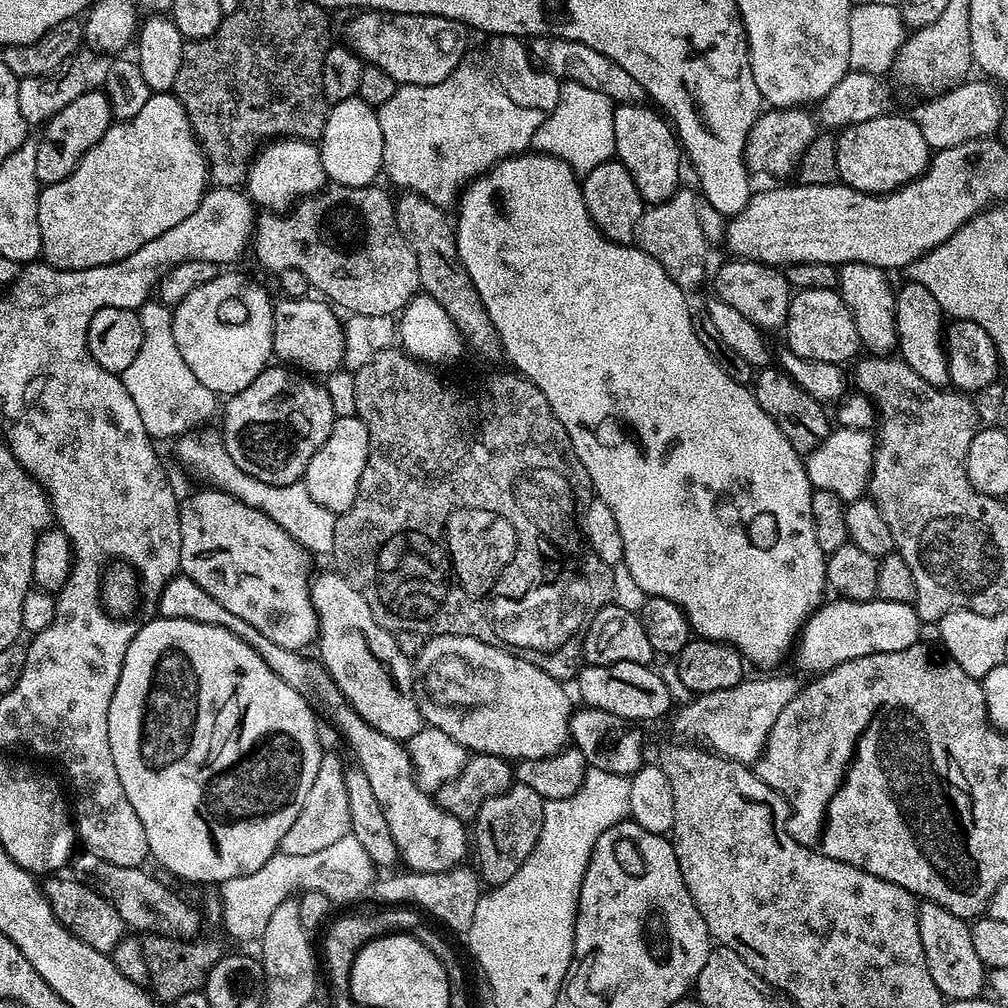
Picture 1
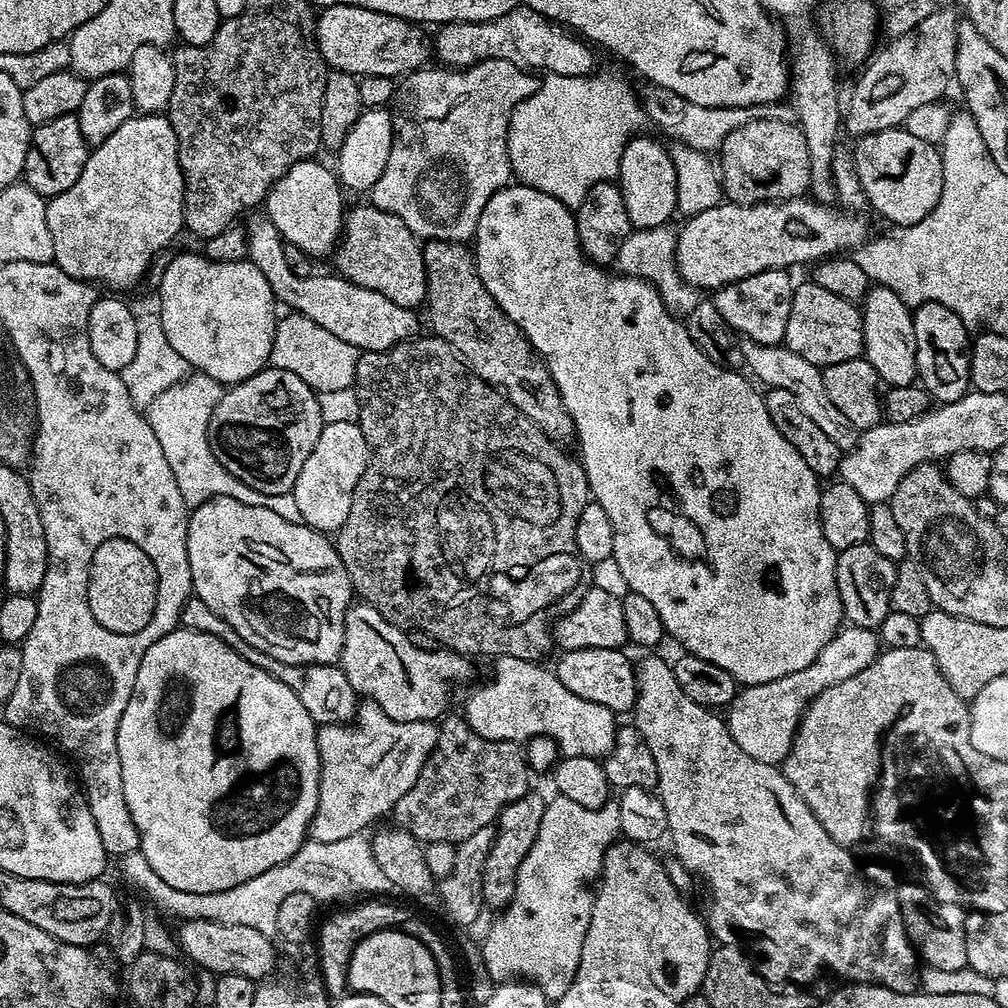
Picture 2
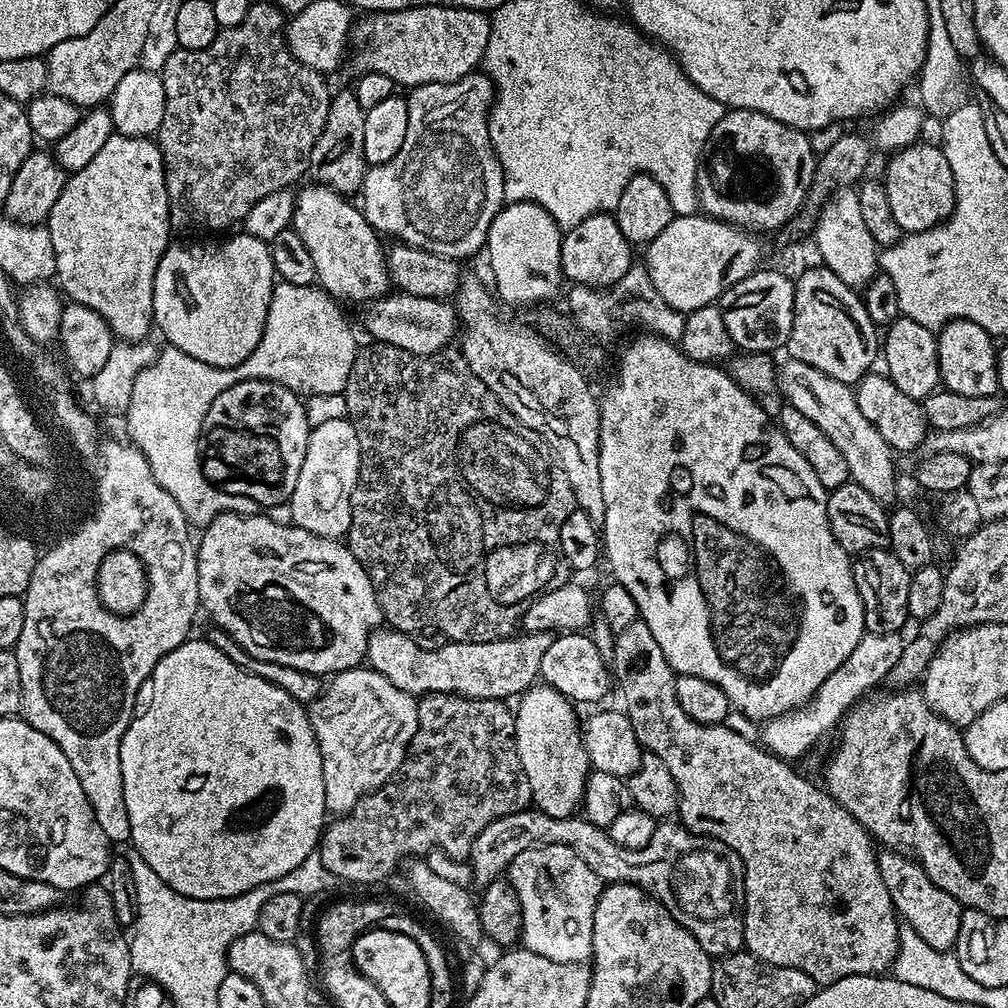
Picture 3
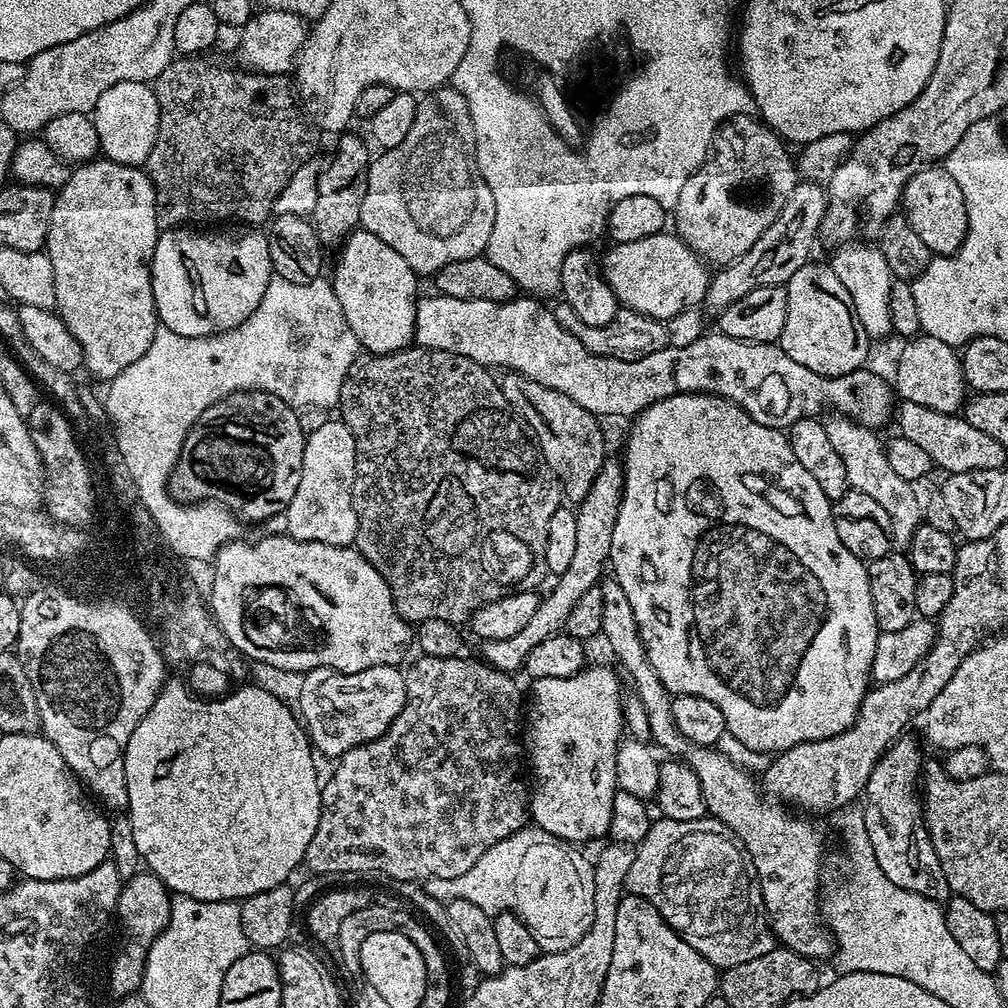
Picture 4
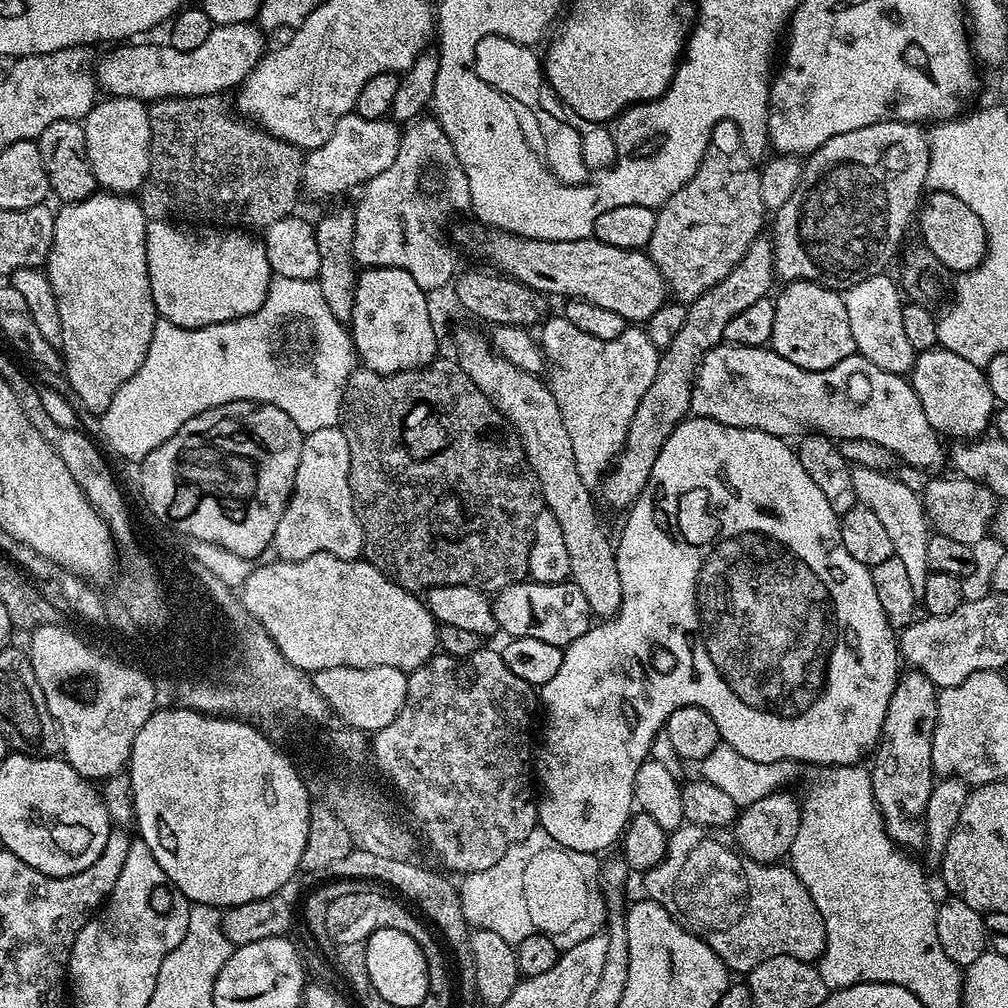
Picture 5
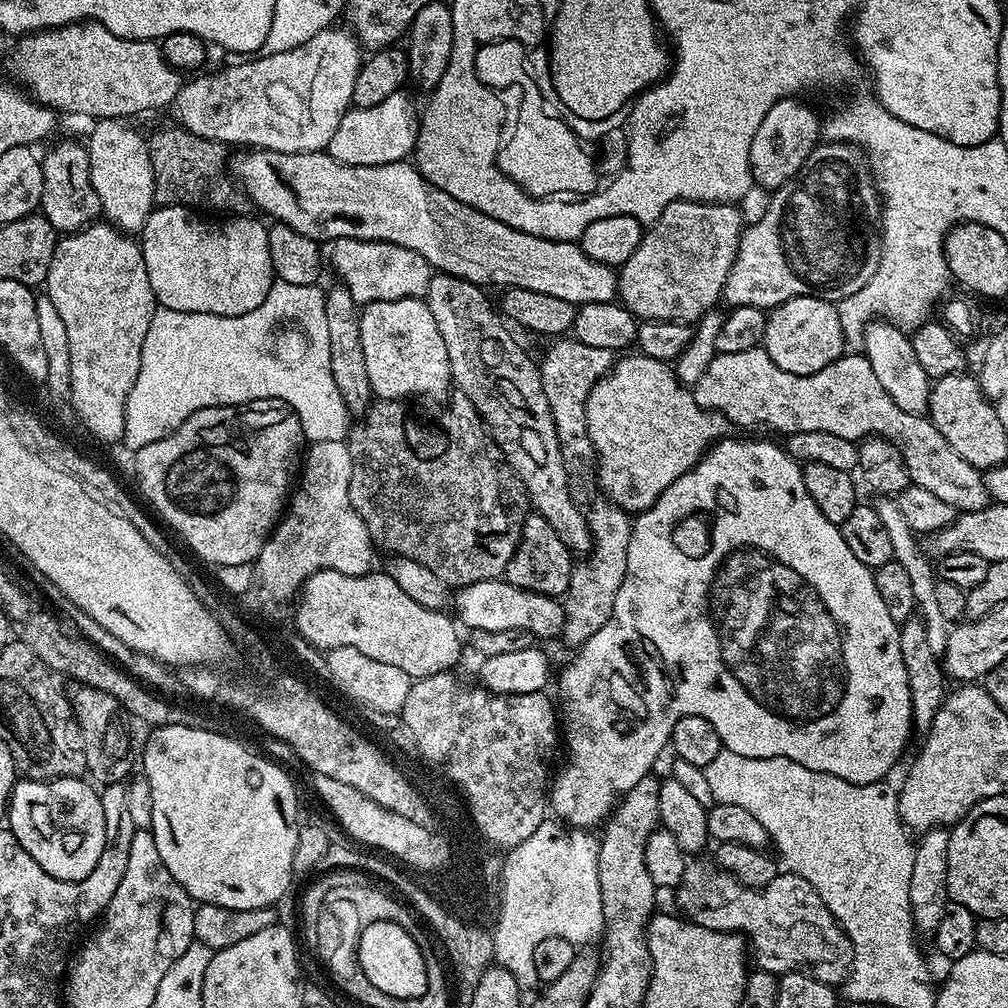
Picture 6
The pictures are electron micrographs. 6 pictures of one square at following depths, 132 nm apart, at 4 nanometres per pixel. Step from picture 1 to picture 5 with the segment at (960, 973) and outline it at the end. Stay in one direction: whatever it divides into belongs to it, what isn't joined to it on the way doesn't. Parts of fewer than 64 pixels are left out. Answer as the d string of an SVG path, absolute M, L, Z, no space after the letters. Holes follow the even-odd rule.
M901 671L894 694L890 694L890 706L886 710L880 741L875 746L870 763L876 805L884 819L889 838L901 850L924 848L923 818L934 783L932 739L937 718L936 684L921 672Z

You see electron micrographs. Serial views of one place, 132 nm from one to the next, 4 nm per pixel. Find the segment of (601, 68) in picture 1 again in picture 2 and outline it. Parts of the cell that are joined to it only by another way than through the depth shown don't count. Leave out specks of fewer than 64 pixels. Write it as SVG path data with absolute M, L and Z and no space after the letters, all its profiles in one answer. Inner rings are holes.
M515 8L490 22L454 22L435 29L434 56L449 68L469 68L483 60L505 60L533 74L591 76L597 71L591 43L573 34L565 25L547 20L538 10ZM653 85L647 90L649 91L648 97L643 97L642 107L651 124L653 122L658 129L683 147L700 151L717 151L731 131L740 126L746 126L749 122L776 121L793 124L797 121L796 111L786 100L751 104L744 107L702 107L698 106L697 103L682 99L680 95L675 94L672 90L666 90L665 87Z

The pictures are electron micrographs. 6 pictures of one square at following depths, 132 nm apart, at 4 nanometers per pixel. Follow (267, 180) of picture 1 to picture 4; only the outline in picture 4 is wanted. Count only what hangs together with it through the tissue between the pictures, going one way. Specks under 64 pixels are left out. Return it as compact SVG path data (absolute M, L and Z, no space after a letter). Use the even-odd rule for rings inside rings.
M363 230L348 233L339 245L340 257L336 260L336 269L330 275L334 294L338 294L338 306L346 314L354 338L358 338L365 353L381 356L397 352L413 343L416 331L417 272L410 262L398 254L382 238Z

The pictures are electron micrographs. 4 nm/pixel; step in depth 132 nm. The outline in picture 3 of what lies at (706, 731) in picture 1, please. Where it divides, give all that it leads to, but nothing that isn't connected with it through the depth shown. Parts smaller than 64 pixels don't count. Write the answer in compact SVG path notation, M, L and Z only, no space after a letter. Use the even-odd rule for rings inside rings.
M865 632L864 637L854 646L850 658L830 674L818 686L818 690L810 697L807 704L800 708L793 708L791 712L775 716L772 720L763 721L764 728L758 735L758 740L773 756L781 760L796 762L799 756L804 755L816 742L843 721L847 711L861 698L867 697L873 691L875 684L884 684L888 679L890 670L898 666L898 658L902 658L902 650L906 643L905 637L900 632L890 634L874 634Z

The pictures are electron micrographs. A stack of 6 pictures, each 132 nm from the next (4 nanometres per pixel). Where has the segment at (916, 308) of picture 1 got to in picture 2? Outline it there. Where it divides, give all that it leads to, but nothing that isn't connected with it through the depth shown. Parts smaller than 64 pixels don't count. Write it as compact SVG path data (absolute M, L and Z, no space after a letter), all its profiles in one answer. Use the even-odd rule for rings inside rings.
M927 300L912 313L916 343L916 374L919 383L933 401L958 402L970 390L970 329L954 310Z

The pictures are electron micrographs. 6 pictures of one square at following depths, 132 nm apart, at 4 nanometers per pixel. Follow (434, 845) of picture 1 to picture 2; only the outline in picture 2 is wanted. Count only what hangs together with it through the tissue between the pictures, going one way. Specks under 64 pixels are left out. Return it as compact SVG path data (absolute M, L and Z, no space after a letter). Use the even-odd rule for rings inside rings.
M190 598L182 606L179 627L202 634L214 634L214 638L218 638L218 642L226 642L226 646L230 646L230 650L234 650L234 654L246 658L246 662L250 662L250 666L258 666L258 670L266 670L266 674L270 674L270 678L278 678L278 682L282 682L282 686L290 686L290 690L294 690L294 695L298 697L298 702L302 702L302 706L306 706L306 714L310 714L310 718L317 726L347 724L355 717L358 694L354 690L354 686L350 686L350 678L346 678L346 674L336 664L278 662L278 658L270 658L270 654L262 654L262 650L254 650L254 646L250 646L250 642L246 642L242 638L242 634L238 634L238 630L234 630L234 626L230 626L230 622L222 622L222 618L218 618L218 614L214 614L214 610L210 610L210 606L206 606L206 602L195 598Z

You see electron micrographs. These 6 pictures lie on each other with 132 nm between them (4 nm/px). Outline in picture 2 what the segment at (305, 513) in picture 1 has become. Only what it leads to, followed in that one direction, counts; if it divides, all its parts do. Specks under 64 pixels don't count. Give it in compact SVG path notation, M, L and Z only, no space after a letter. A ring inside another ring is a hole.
M193 371L179 380L170 390L162 390L158 398L148 405L146 415L148 424L154 430L154 438L162 446L162 454L166 454L166 462L170 462L170 470L174 470L174 482L178 482L178 490L182 490L182 498L190 506L206 502L210 498L235 498L238 502L246 502L246 506L266 506L266 510L274 510L274 514L286 518L286 522L301 522L298 514L298 502L294 502L291 492L267 496L246 482L238 482L218 458L210 450L208 441L208 423L210 414L214 414L214 406L224 396L225 385L219 384L206 374Z

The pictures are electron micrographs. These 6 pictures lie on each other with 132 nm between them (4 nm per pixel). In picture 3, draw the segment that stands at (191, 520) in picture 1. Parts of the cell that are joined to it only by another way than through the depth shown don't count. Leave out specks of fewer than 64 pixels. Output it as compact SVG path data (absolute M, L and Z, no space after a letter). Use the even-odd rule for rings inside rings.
M224 512L216 516L209 524L203 525L201 536L198 536L196 561L198 562L198 590L203 611L212 615L211 623L222 629L242 650L246 650L254 658L266 662L278 662L282 666L294 666L294 670L312 672L321 678L329 674L345 672L351 668L359 668L365 663L368 654L368 640L373 632L381 627L382 617L378 598L362 562L354 558L354 554L348 549L347 543L340 540L331 540L318 534L310 534L310 530L297 528L295 524L279 524L269 518L267 514L255 516L239 516L233 512Z

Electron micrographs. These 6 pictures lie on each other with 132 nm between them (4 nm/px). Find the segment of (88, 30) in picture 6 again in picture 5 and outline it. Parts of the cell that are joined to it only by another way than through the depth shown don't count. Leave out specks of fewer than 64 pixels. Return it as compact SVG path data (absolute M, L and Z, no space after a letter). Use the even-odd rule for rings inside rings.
M255 23L247 24L221 24L213 26L210 38L198 46L198 50L174 50L166 42L161 48L156 44L140 44L144 42L124 42L113 52L97 59L94 64L94 75L101 93L108 96L129 96L135 100L155 102L174 98L175 96L218 96L231 93L240 87L240 83L254 70L254 66L264 57L265 33Z

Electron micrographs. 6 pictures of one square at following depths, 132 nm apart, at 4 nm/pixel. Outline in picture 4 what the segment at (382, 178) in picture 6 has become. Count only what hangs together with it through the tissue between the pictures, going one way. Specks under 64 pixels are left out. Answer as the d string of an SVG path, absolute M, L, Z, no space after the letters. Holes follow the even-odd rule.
M675 231L650 234L638 242L613 243L611 247L602 256L602 275L623 307L666 322L682 310L703 305L710 281L709 265Z

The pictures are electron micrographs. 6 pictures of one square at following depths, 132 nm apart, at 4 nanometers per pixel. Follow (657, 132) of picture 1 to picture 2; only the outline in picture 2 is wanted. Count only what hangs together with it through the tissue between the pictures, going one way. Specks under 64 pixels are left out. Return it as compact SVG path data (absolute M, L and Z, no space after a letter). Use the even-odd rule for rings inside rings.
M637 134L628 141L626 150L622 150L622 158L620 159L620 175L618 177L618 183L620 186L620 193L622 194L622 202L626 206L626 218L630 218L633 229L637 228L653 228L654 226L662 226L663 224L669 223L673 218L672 215L677 215L678 209L676 203L678 202L678 174L676 173L676 167L672 161L672 153L666 147L663 148L656 140L651 140L650 137L644 136L645 134Z

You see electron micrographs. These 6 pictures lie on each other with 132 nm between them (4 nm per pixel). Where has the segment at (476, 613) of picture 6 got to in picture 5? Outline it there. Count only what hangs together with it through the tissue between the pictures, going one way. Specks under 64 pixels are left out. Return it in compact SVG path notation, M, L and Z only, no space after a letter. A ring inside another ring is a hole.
M525 578L519 584L511 584L495 593L492 609L497 629L505 632L505 637L542 638L542 642L562 649L582 638L594 624L590 602L586 602L582 590L571 582L539 584L537 580Z

